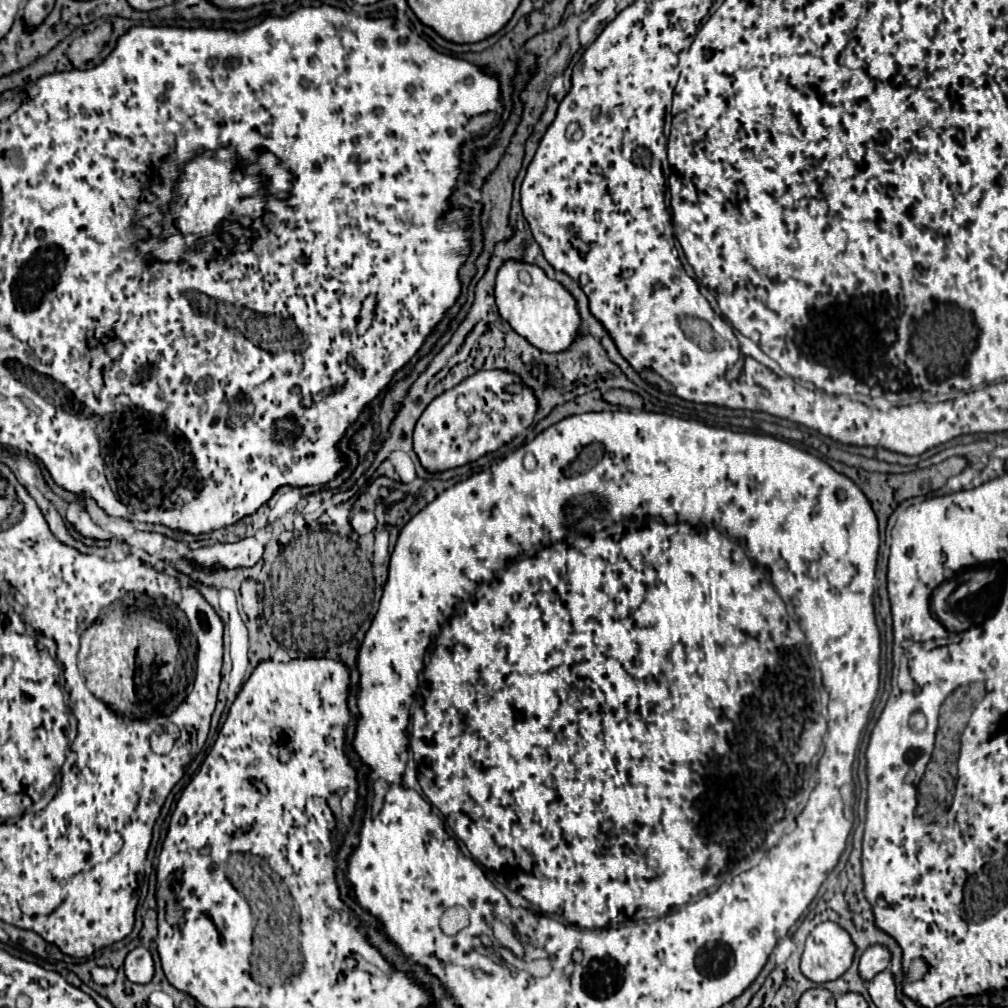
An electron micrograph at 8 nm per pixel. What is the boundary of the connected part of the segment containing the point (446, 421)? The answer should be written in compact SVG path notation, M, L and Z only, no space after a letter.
M500 368L480 370L430 402L414 430L414 452L418 454L420 464L430 472L444 472L464 466L488 452L498 450L500 446L514 440L520 432L524 432L534 422L536 408L536 396L532 396L532 388L520 384L520 376L512 376L512 372L500 372Z

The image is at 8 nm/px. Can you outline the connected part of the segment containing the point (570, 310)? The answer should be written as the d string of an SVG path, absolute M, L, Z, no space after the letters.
M508 260L496 276L496 306L500 316L532 346L542 352L564 352L580 336L582 318L574 296L556 280L550 280L542 268L526 262Z

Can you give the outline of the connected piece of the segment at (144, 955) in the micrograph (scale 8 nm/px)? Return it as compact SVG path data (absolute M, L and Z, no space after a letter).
M144 946L134 948L134 950L126 956L124 972L126 972L126 976L128 976L130 982L148 984L148 982L152 980L152 976L154 976L154 960L152 960L150 950L144 948Z

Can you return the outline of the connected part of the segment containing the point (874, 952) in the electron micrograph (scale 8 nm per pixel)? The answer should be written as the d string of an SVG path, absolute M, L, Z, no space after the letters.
M884 944L870 946L862 954L862 958L860 958L860 968L858 968L860 970L860 976L866 982L870 982L878 972L882 972L882 970L888 968L890 960L892 960L892 954L888 952L888 948L884 948Z

